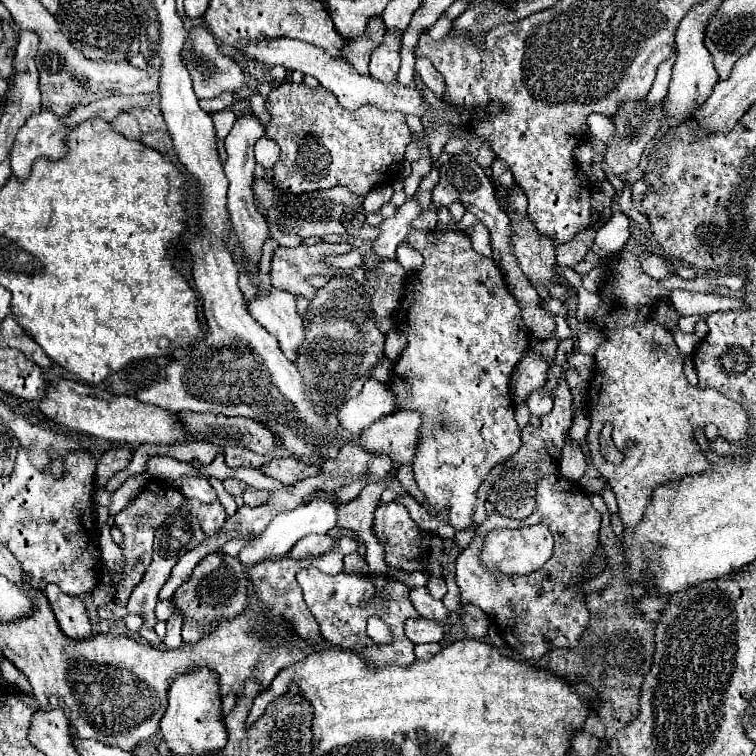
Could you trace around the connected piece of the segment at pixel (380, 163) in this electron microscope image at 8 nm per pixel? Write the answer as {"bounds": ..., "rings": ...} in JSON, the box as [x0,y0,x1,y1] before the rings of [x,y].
{"bounds":[265,82,411,194],"rings":[[[281,82],[271,90],[267,110],[271,122],[265,134],[281,148],[279,162],[273,168],[273,182],[291,194],[333,186],[347,186],[353,194],[367,194],[371,188],[395,180],[411,140],[409,126],[401,112],[387,112],[373,104],[349,112],[343,110],[337,96],[325,88]]]}

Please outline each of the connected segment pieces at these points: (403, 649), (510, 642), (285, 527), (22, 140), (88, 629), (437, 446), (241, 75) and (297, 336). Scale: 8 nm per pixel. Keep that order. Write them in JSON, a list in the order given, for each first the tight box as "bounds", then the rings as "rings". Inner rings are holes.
[{"bounds":[297,566,419,664],"rings":[[[309,566],[301,568],[297,572],[297,582],[303,588],[305,602],[315,616],[319,630],[325,640],[329,640],[333,646],[355,646],[355,650],[363,652],[363,658],[371,664],[383,664],[383,662],[399,662],[399,664],[411,664],[415,660],[415,644],[405,638],[403,626],[409,618],[419,618],[419,612],[413,608],[409,600],[409,588],[391,578],[391,576],[377,576],[377,574],[347,574],[339,572],[335,576],[323,574],[321,570]],[[371,614],[377,614],[383,618],[391,632],[393,632],[393,642],[389,646],[375,644],[365,632],[367,618]]]},{"bounds":[455,474,601,660],"rings":[[[555,474],[539,482],[537,508],[529,518],[519,522],[499,514],[489,514],[489,518],[481,524],[481,530],[485,534],[493,528],[519,528],[539,522],[547,524],[555,538],[553,556],[541,570],[515,578],[495,578],[493,574],[487,574],[483,566],[479,566],[479,542],[469,544],[461,552],[455,568],[455,582],[459,586],[461,604],[479,606],[483,612],[499,620],[495,626],[505,638],[505,644],[525,660],[539,660],[545,652],[555,648],[575,650],[581,646],[583,634],[589,628],[589,612],[585,608],[583,596],[577,594],[577,584],[583,580],[585,566],[589,564],[589,558],[599,544],[601,516],[591,506],[589,496],[577,482]]]},{"bounds":[239,498,339,564],"rings":[[[313,498],[301,506],[297,506],[295,510],[289,512],[281,512],[277,518],[273,518],[269,522],[269,526],[263,530],[263,534],[259,538],[253,538],[253,544],[245,546],[239,554],[239,560],[243,564],[257,564],[263,562],[267,558],[277,558],[277,556],[285,556],[297,540],[301,540],[307,534],[327,534],[329,530],[333,530],[339,522],[339,512],[337,512],[337,504],[323,500],[323,498]]]},{"bounds":[9,108,69,180],"rings":[[[41,108],[41,112],[31,114],[25,124],[19,128],[17,138],[13,142],[13,148],[9,152],[11,158],[11,176],[17,180],[25,180],[31,174],[31,168],[37,158],[49,158],[57,162],[59,158],[65,158],[69,152],[67,146],[67,126],[61,122],[61,118],[47,108]]]},{"bounds":[45,584,93,640],"rings":[[[55,584],[45,588],[45,596],[59,622],[61,632],[71,640],[87,640],[93,636],[93,624],[85,610],[85,604],[77,596],[59,592]]]},{"bounds":[391,230,529,532],"rings":[[[411,230],[411,236],[407,236],[407,242],[419,250],[425,258],[425,264],[423,268],[415,274],[415,276],[409,276],[407,278],[407,284],[405,284],[405,302],[399,310],[399,318],[397,318],[397,326],[401,332],[407,334],[407,348],[403,350],[399,362],[395,364],[395,374],[391,378],[391,384],[393,384],[393,390],[399,398],[399,410],[423,410],[423,414],[427,414],[427,418],[435,418],[435,422],[439,422],[439,428],[437,426],[427,426],[427,434],[423,434],[423,442],[419,442],[419,454],[415,456],[415,462],[413,462],[413,472],[415,472],[415,480],[417,480],[417,486],[419,490],[425,494],[427,498],[427,504],[433,508],[433,512],[445,512],[447,514],[447,524],[453,526],[457,532],[461,530],[467,530],[467,528],[475,528],[477,532],[477,526],[473,522],[473,514],[475,514],[475,504],[477,504],[477,488],[479,484],[485,480],[487,476],[487,470],[491,470],[495,464],[503,462],[505,458],[509,458],[513,452],[519,450],[521,446],[521,428],[519,424],[515,422],[515,408],[513,408],[513,398],[511,398],[511,376],[513,376],[513,370],[519,362],[519,358],[523,356],[525,348],[527,348],[527,342],[529,342],[529,332],[525,334],[525,324],[521,320],[521,310],[519,310],[519,304],[515,302],[515,298],[511,296],[511,292],[507,290],[505,282],[503,282],[503,274],[501,270],[497,268],[495,260],[493,258],[487,258],[483,254],[477,254],[471,246],[471,238],[467,234],[463,234],[461,231],[449,232],[449,234],[443,234],[439,236],[439,244],[431,244],[433,240],[433,234],[431,232],[421,232],[421,230]]]},{"bounds":[187,28,245,98],"rings":[[[195,28],[191,40],[195,40],[195,50],[191,50],[191,62],[187,62],[187,68],[197,98],[215,98],[221,92],[239,92],[245,84],[245,72],[233,58],[219,54],[213,34],[205,28]]]},{"bounds":[249,288,305,362],"rings":[[[271,288],[269,296],[257,298],[249,304],[249,312],[271,336],[277,338],[285,358],[295,362],[299,354],[297,348],[305,338],[303,318],[295,308],[295,296]]]}]

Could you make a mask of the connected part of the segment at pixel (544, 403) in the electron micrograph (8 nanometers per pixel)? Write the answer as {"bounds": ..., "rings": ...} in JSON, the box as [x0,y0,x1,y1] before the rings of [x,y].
{"bounds":[527,386,553,416],"rings":[[[545,386],[543,388],[537,388],[537,390],[533,390],[529,394],[527,406],[529,406],[531,414],[543,416],[543,414],[547,414],[547,412],[553,410],[553,396],[551,396],[551,392]]]}

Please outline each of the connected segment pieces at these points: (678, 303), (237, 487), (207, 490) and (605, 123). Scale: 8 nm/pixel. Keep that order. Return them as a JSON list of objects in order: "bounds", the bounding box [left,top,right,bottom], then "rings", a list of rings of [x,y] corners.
[{"bounds":[671,290,741,316],"rings":[[[673,290],[671,302],[675,310],[681,316],[693,316],[693,314],[713,314],[719,310],[733,310],[741,308],[741,300],[727,298],[727,296],[713,296],[713,294],[701,294],[701,292],[689,292],[689,290]]]},{"bounds":[223,478,247,498],"rings":[[[225,478],[223,480],[223,486],[225,486],[225,490],[235,498],[235,496],[241,496],[243,494],[243,490],[247,488],[247,484],[245,482],[241,482],[241,480],[235,480],[235,478]]]},{"bounds":[173,476,217,502],"rings":[[[181,476],[179,480],[173,482],[173,486],[191,500],[199,502],[213,502],[217,498],[213,486],[207,482],[207,478],[197,478],[197,476]]]},{"bounds":[587,114,615,148],"rings":[[[591,114],[587,118],[591,136],[597,138],[597,142],[601,142],[605,148],[615,140],[615,124],[609,118],[603,118],[599,114]]]}]

